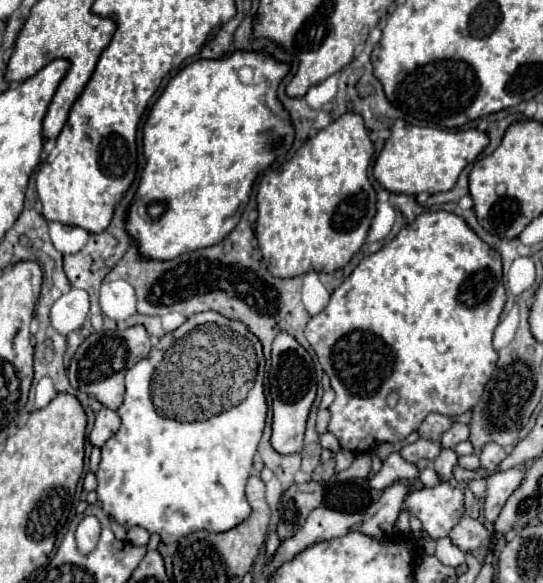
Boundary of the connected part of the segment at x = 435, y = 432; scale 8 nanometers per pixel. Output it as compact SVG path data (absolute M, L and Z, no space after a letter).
M430 413L430 415L422 421L422 425L420 425L420 429L418 429L418 435L420 435L422 439L440 441L442 433L448 431L450 427L452 427L452 419L450 419L450 417L440 415L440 413Z

